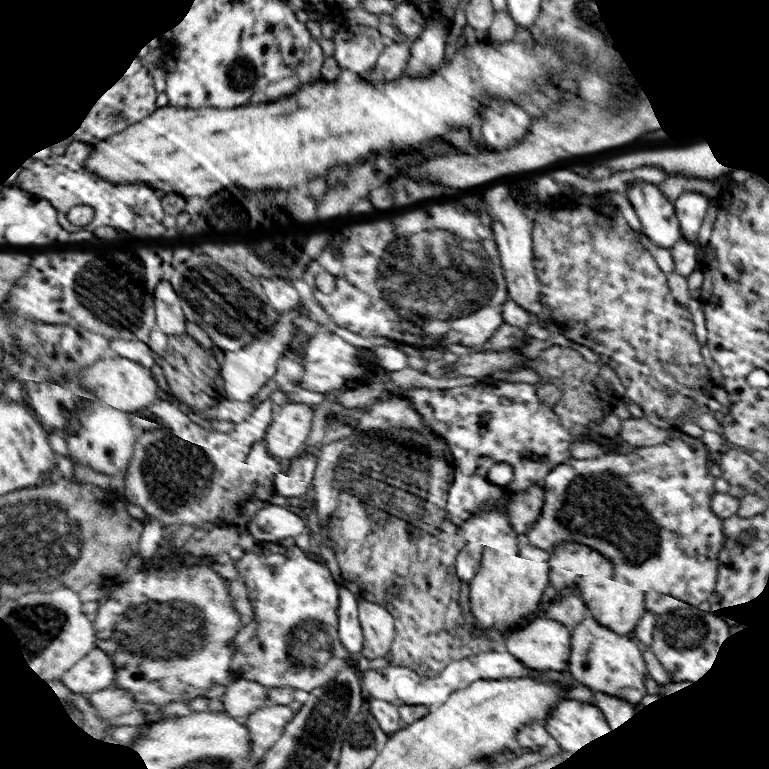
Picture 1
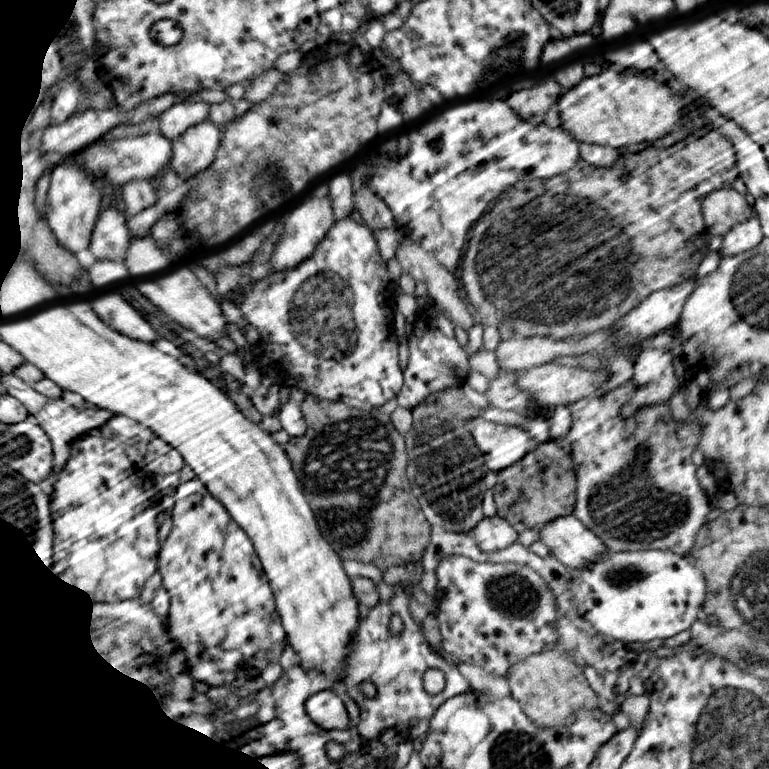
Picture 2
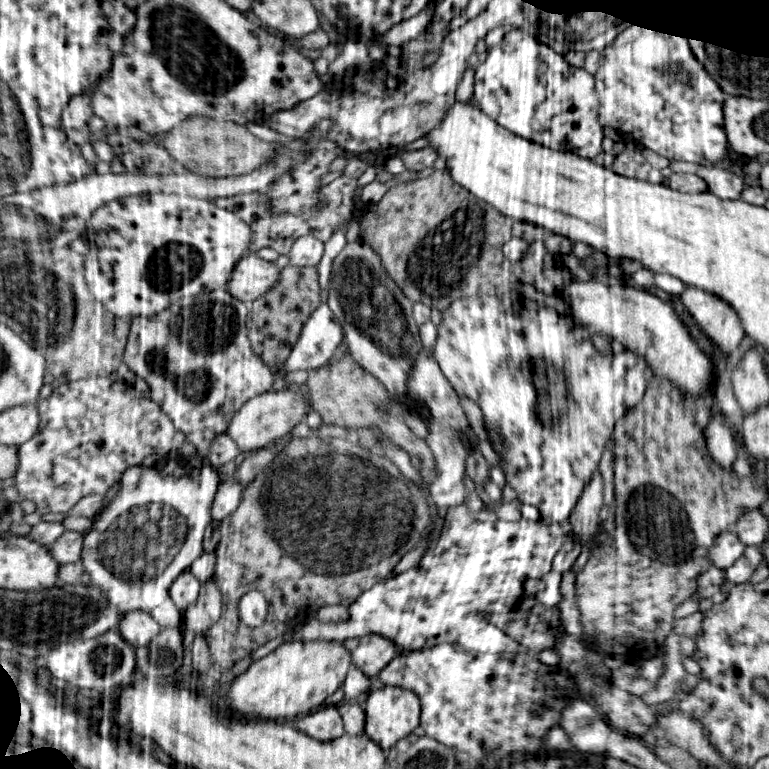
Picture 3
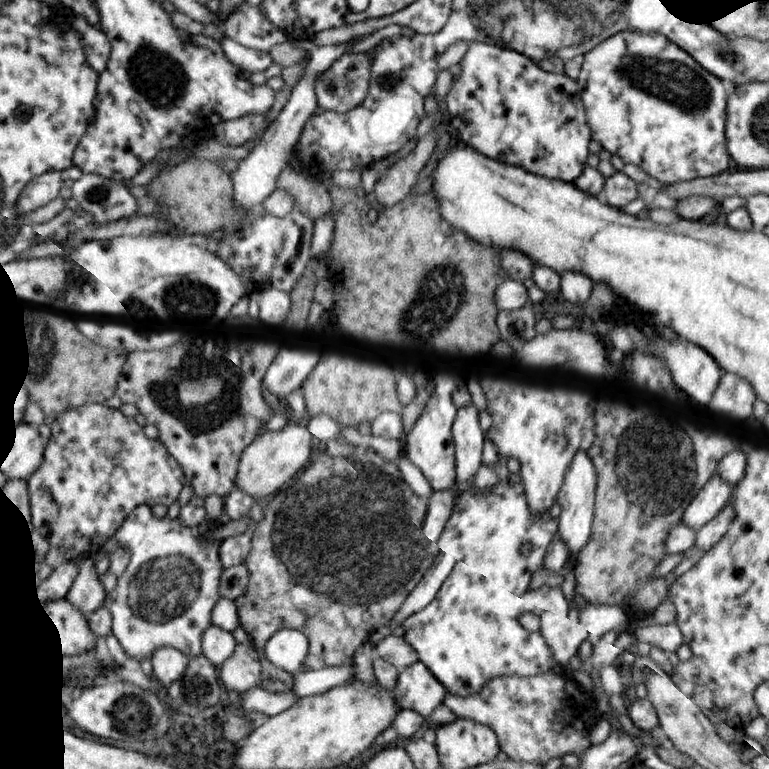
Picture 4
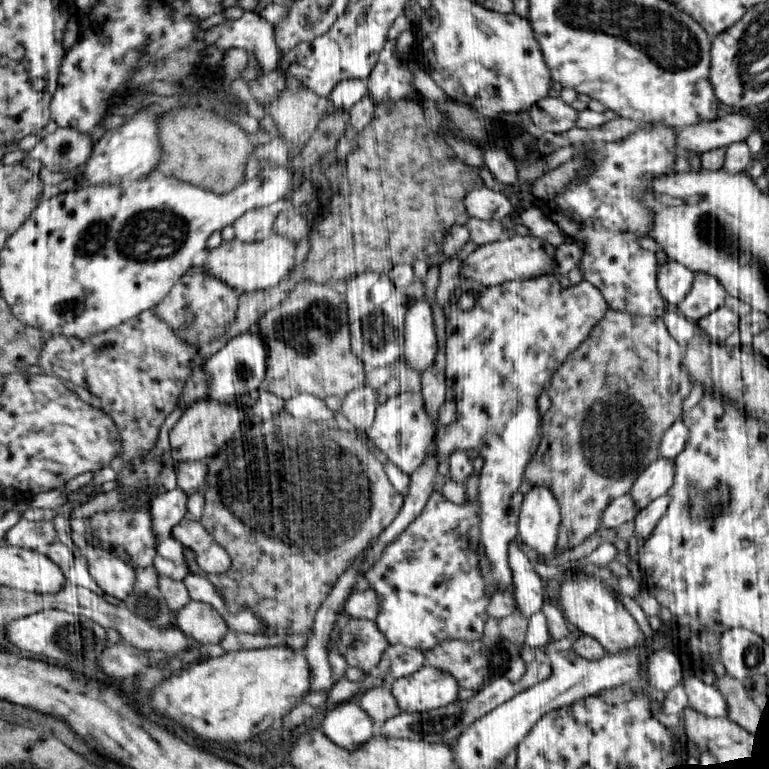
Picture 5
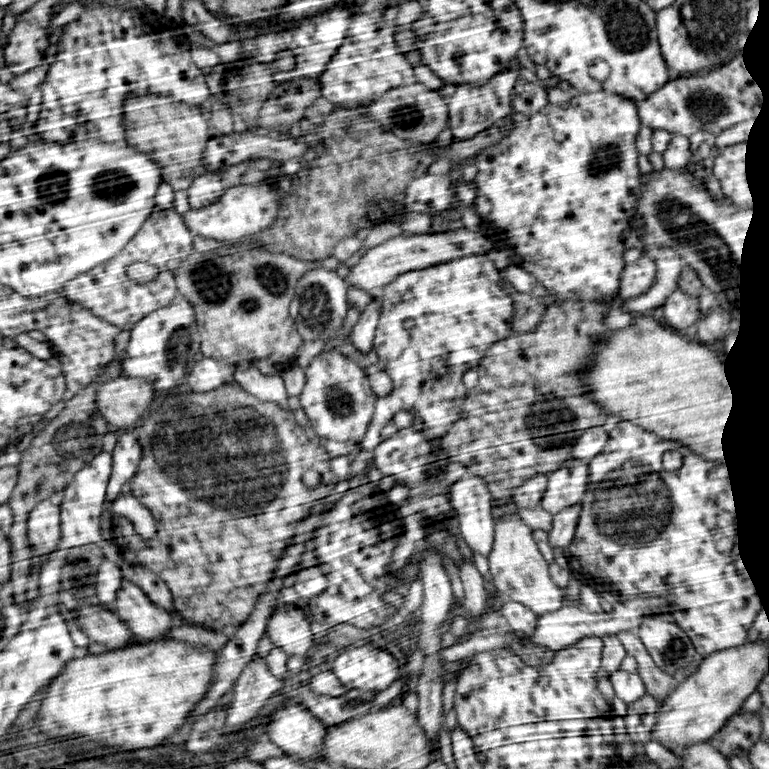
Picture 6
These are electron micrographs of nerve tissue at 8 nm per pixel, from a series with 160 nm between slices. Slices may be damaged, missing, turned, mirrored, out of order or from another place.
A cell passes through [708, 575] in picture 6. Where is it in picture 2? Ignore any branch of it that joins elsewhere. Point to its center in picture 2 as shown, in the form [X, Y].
[229, 34]

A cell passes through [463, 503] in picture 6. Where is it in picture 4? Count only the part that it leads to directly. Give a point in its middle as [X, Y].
[575, 524]

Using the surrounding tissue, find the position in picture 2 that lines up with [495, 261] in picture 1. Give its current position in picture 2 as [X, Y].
[288, 278]

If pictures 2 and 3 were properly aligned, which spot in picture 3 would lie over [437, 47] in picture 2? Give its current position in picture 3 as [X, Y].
[529, 687]

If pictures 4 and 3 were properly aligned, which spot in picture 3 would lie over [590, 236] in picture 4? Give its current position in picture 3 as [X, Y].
[602, 202]

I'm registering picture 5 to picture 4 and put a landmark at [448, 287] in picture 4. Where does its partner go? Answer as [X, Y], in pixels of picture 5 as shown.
[423, 194]

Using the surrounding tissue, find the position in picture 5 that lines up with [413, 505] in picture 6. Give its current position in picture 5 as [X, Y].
[478, 538]

